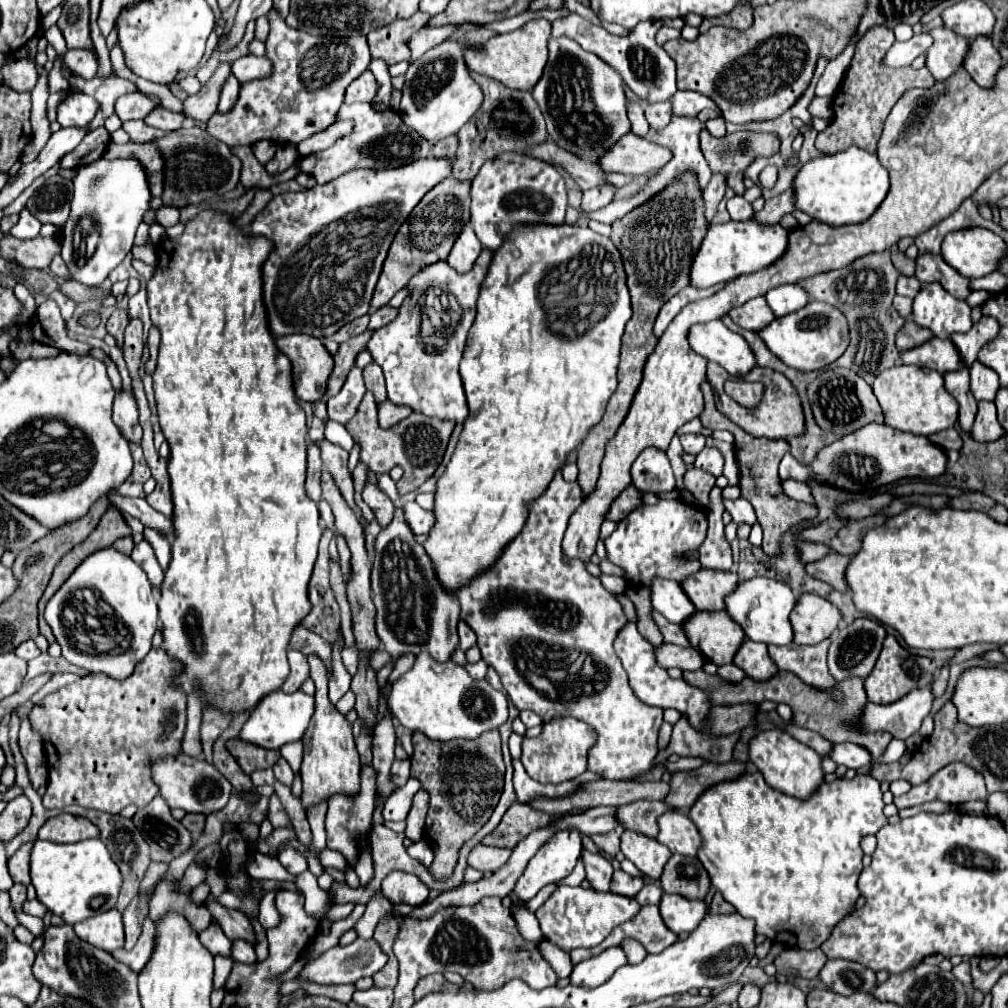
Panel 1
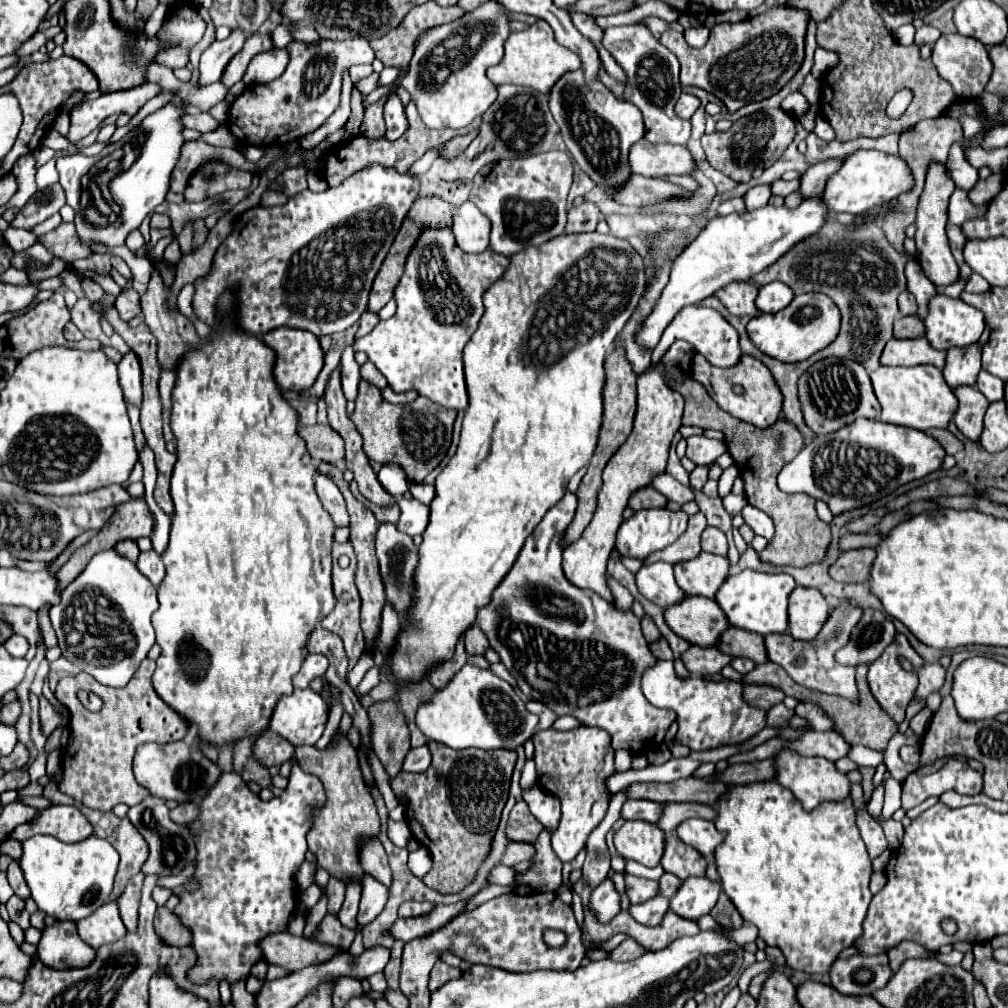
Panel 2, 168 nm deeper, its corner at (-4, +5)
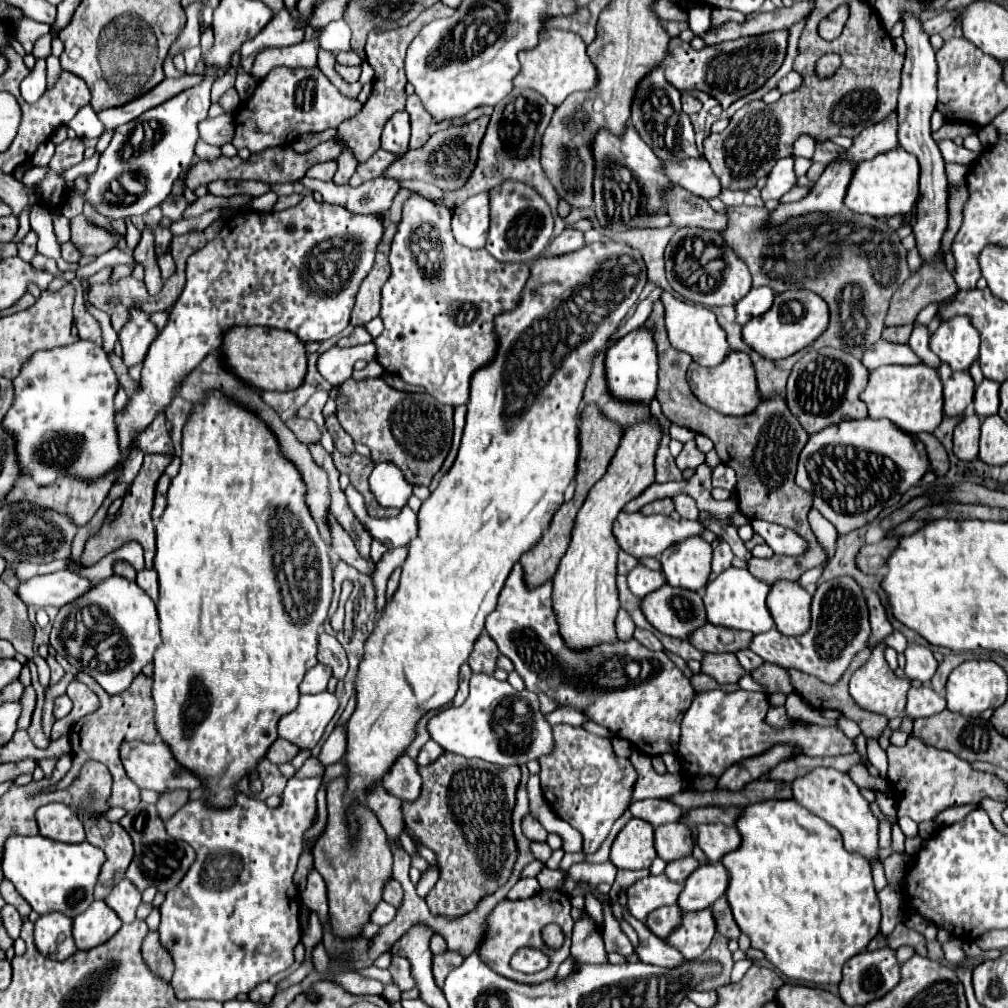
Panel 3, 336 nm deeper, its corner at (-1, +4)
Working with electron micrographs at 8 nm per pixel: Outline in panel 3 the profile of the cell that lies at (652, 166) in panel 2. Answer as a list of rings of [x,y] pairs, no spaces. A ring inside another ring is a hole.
[[[686,158],[686,160],[662,160],[664,174],[670,182],[676,182],[678,186],[686,188],[688,192],[702,196],[702,198],[714,198],[720,192],[720,182],[708,162],[704,158]]]

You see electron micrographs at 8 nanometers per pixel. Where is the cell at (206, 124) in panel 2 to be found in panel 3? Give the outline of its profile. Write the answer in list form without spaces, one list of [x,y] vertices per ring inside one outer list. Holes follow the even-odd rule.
[[[222,114],[222,116],[216,116],[216,118],[206,118],[198,124],[198,130],[200,130],[200,138],[208,144],[214,144],[214,146],[222,146],[224,142],[230,142],[232,140],[232,134],[234,134],[234,122],[228,114]]]

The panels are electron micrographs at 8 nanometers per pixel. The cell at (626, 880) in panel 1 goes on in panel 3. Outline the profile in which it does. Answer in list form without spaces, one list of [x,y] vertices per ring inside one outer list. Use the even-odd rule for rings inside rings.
[[[664,874],[646,876],[628,888],[628,910],[634,918],[644,922],[648,912],[660,906],[674,904],[680,892],[682,892],[682,886],[676,882],[670,882]]]

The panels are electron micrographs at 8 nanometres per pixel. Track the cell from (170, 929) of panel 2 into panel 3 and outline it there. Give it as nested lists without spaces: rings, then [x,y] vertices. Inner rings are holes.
[[[148,932],[148,936],[144,938],[144,944],[142,944],[142,954],[144,954],[144,960],[148,962],[150,970],[154,974],[160,974],[160,978],[164,978],[166,982],[170,982],[172,972],[174,972],[174,962],[172,962],[172,954],[168,952],[168,948],[164,948],[160,944],[158,932]]]

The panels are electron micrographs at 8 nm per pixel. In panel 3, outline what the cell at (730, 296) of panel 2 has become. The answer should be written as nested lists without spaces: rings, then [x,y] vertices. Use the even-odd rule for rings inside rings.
[[[680,228],[666,246],[666,278],[674,294],[704,306],[736,306],[752,288],[748,266],[716,230]]]

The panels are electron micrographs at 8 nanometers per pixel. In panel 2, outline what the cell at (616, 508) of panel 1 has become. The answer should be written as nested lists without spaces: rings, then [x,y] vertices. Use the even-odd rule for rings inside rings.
[[[645,487],[639,489],[637,493],[633,493],[633,497],[629,499],[629,507],[633,511],[641,511],[641,509],[651,509],[651,507],[665,507],[667,505],[667,497],[663,497],[657,489],[653,487]]]

